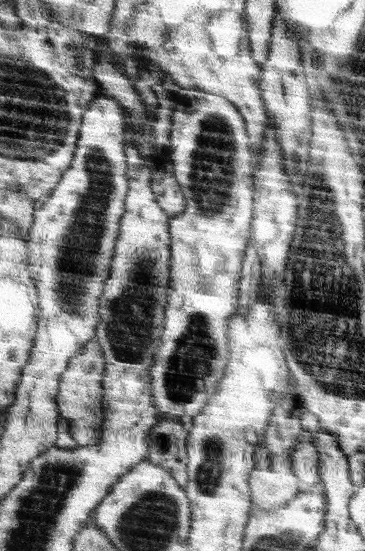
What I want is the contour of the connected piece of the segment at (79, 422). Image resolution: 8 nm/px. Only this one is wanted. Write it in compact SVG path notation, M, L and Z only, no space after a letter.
M96 338L85 344L85 350L73 358L69 370L61 380L61 392L57 396L60 402L61 414L70 420L69 433L79 442L79 446L97 446L103 437L105 424L104 380L108 372L108 359L104 346Z

